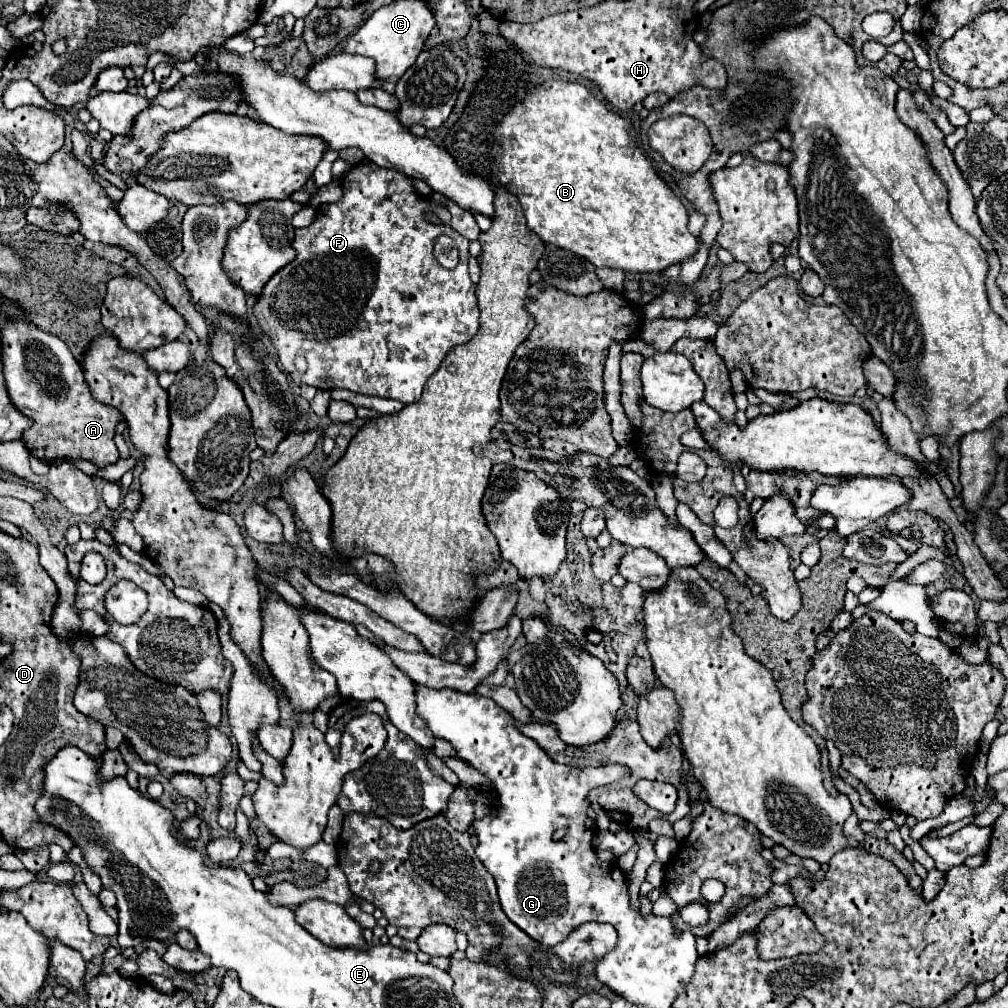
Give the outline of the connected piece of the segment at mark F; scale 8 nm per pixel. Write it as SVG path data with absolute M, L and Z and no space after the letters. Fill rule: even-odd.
M360 163L354 167L354 171L346 173L344 179L340 181L344 187L344 197L336 203L326 203L320 205L316 209L316 219L312 225L304 227L304 229L296 229L296 231L304 231L304 235L300 235L300 249L298 249L298 257L284 265L280 271L274 273L274 277L270 277L270 281L264 285L262 293L258 295L258 301L254 305L254 317L260 321L262 331L272 339L272 345L278 351L280 363L284 365L286 373L290 373L292 381L296 385L312 385L316 389L348 389L360 395L376 395L376 397L384 397L384 399L396 399L404 405L416 403L420 399L420 393L428 381L428 377L438 369L438 365L442 363L442 359L446 357L446 353L460 345L466 343L474 337L474 333L478 331L478 297L476 297L476 285L472 283L470 275L468 275L468 239L462 237L456 229L452 229L450 225L450 213L440 207L438 203L432 203L418 195L410 183L408 177L404 177L404 173L398 173L396 169L382 169L374 163ZM426 213L434 213L440 223L430 223L428 219L424 219ZM438 235L450 235L456 245L460 247L460 263L454 269L444 269L432 255L432 247L434 247L434 239Z

